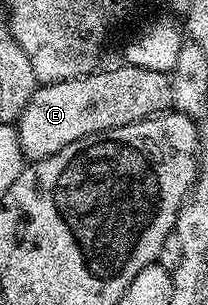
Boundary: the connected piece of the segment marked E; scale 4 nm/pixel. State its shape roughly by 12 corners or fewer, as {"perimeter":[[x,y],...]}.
{"perimeter":[[167,72],[39,85],[16,124],[30,161],[173,108]]}

